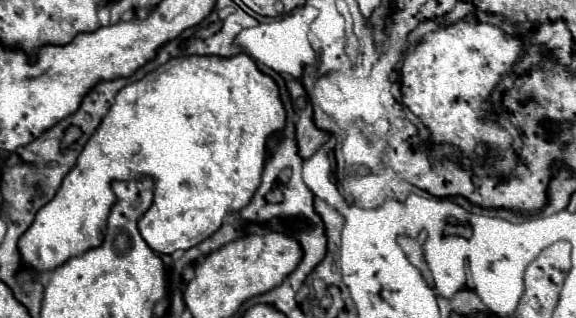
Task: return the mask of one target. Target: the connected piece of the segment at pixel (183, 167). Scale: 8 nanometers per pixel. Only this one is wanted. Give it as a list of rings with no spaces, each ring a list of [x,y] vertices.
[[[244,53],[234,57],[176,57],[160,65],[144,79],[118,91],[114,105],[106,113],[100,127],[84,145],[76,165],[64,177],[58,193],[34,217],[34,223],[18,239],[22,265],[32,273],[50,271],[70,257],[82,255],[102,241],[106,219],[116,203],[112,181],[130,181],[152,177],[154,201],[140,217],[138,231],[148,247],[158,255],[190,249],[222,227],[228,213],[246,207],[260,185],[262,165],[266,157],[266,139],[274,131],[282,131],[286,113],[280,101],[278,85],[258,71],[256,63]]]

